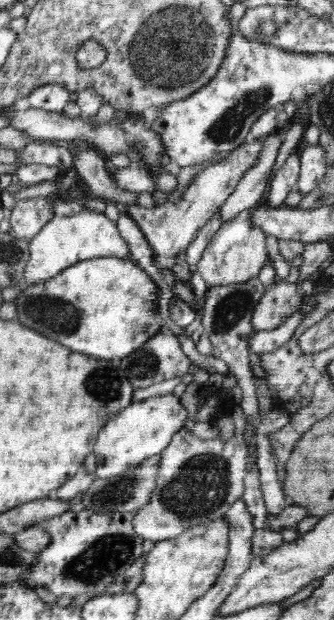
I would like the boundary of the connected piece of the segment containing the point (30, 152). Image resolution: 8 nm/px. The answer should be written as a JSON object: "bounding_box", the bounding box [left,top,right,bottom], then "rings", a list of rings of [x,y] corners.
{"bounding_box":[17,141,72,173],"rings":[[[37,141],[26,144],[17,150],[18,164],[45,164],[61,168],[61,173],[71,168],[72,157],[65,147],[52,144],[40,144]]]}

